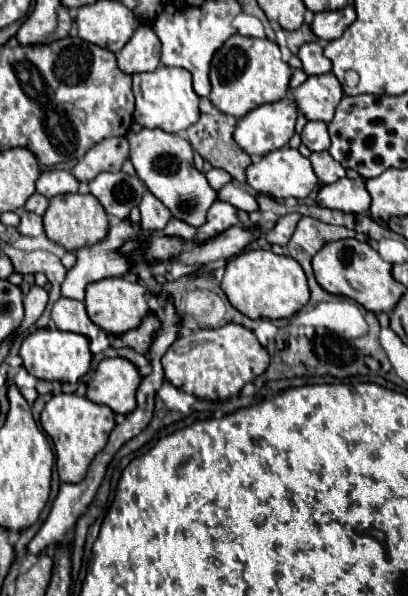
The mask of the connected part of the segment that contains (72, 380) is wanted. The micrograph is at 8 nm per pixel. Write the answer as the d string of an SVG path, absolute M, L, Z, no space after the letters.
M42 328L28 334L20 346L20 356L24 360L24 368L28 370L28 374L40 380L58 380L68 384L76 384L88 372L92 360L86 336L50 328Z

